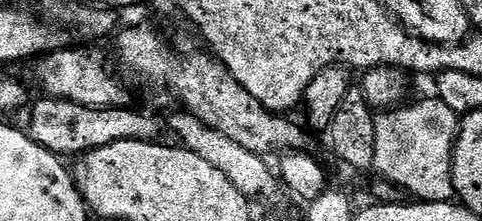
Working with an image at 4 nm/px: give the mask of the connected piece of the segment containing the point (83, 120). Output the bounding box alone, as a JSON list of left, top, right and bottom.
[27,97,161,156]

